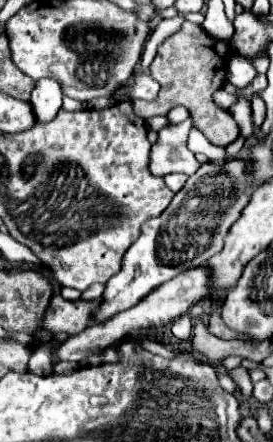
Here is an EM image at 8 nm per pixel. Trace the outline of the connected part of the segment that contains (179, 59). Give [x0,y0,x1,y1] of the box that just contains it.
[133,22,239,146]

